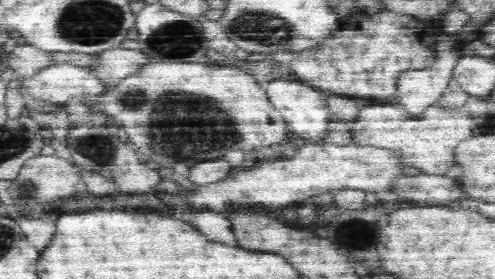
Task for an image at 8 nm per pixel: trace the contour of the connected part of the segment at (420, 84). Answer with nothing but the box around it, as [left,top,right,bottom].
[398,12,465,116]

